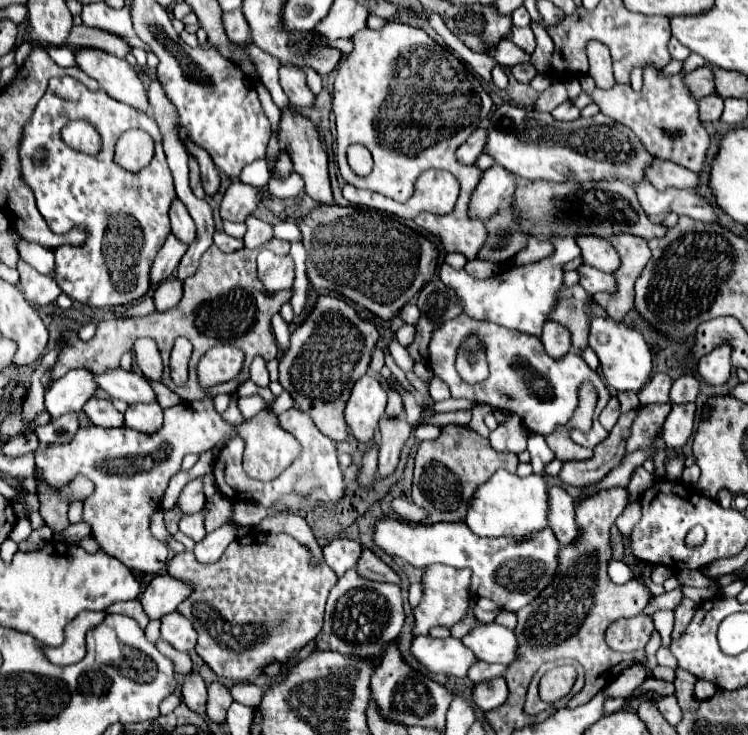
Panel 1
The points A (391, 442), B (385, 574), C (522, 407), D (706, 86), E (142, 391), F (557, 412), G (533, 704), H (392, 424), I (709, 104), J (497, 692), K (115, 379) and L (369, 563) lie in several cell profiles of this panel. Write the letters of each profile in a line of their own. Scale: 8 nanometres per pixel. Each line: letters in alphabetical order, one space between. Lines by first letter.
A H
B L
C F
D
E K
G
I
J

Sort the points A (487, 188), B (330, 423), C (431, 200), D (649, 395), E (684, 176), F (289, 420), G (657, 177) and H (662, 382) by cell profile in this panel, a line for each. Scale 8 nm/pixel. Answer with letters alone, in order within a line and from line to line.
A
B
C
D H
E G
F

